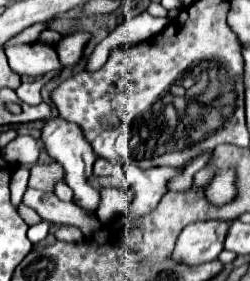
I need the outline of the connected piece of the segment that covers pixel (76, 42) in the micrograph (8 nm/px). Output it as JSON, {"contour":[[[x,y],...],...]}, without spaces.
{"contour":[[[73,34],[73,36],[67,36],[63,38],[55,50],[59,54],[59,60],[63,66],[73,66],[81,60],[81,52],[83,52],[83,46],[85,42],[89,40],[89,34]]]}

